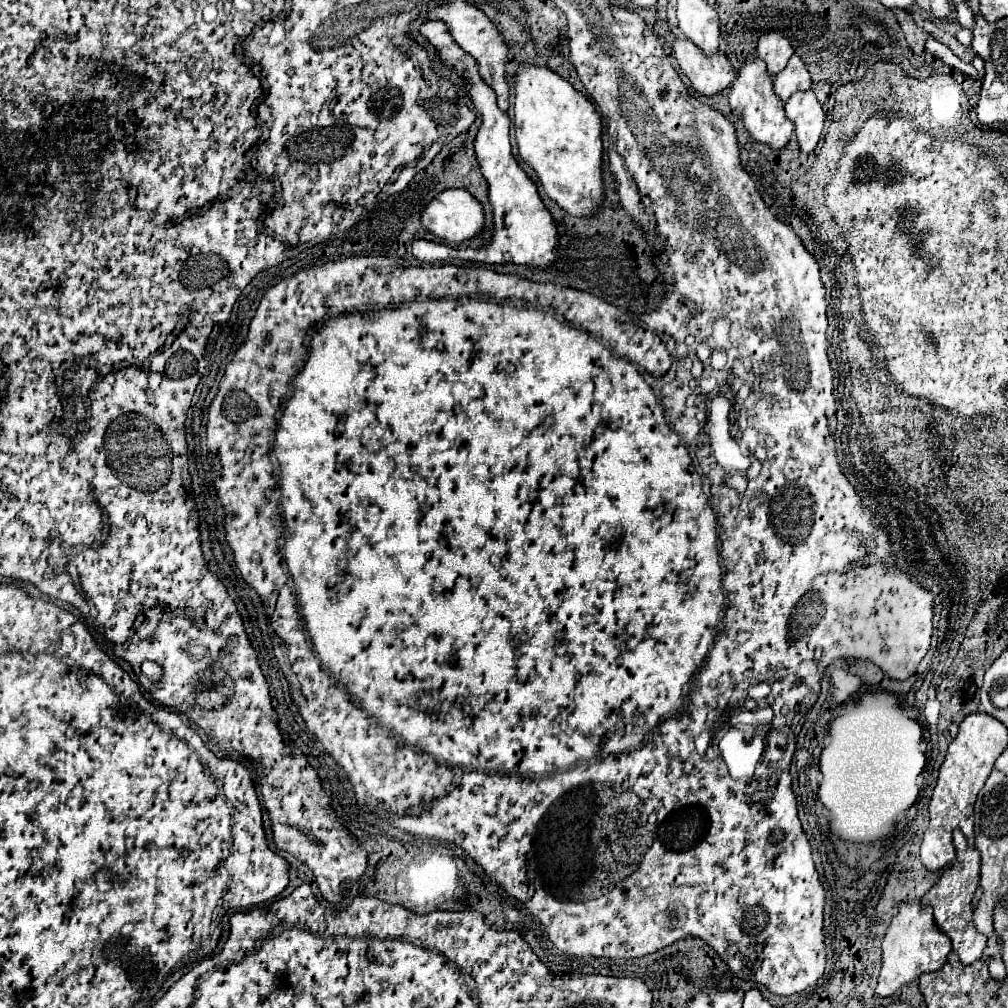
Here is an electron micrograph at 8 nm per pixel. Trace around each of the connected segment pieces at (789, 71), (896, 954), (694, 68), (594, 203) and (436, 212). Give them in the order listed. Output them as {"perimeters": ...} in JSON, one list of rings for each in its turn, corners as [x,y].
{"perimeters":[[[[792,55],[786,69],[774,77],[774,93],[782,101],[788,101],[796,91],[810,91],[810,87],[810,73],[798,55]]],[[[912,901],[912,903],[904,903],[900,907],[900,913],[892,919],[886,937],[882,941],[882,951],[884,957],[882,957],[882,971],[878,977],[876,993],[880,997],[892,997],[898,989],[910,983],[918,983],[920,975],[942,969],[948,959],[948,953],[952,951],[952,945],[950,939],[936,929],[932,911],[922,909],[920,901]]],[[[684,37],[674,41],[672,51],[680,69],[688,77],[694,91],[698,93],[706,93],[708,89],[708,97],[714,97],[722,89],[730,87],[736,77],[724,53],[718,53],[714,57],[704,57],[702,51]]],[[[520,65],[514,73],[514,131],[518,141],[518,153],[522,161],[534,169],[546,195],[572,215],[592,215],[600,207],[602,189],[602,121],[592,103],[576,91],[556,71],[540,65]]],[[[448,189],[424,207],[420,223],[440,239],[462,243],[484,227],[484,209],[466,189]]]]}

